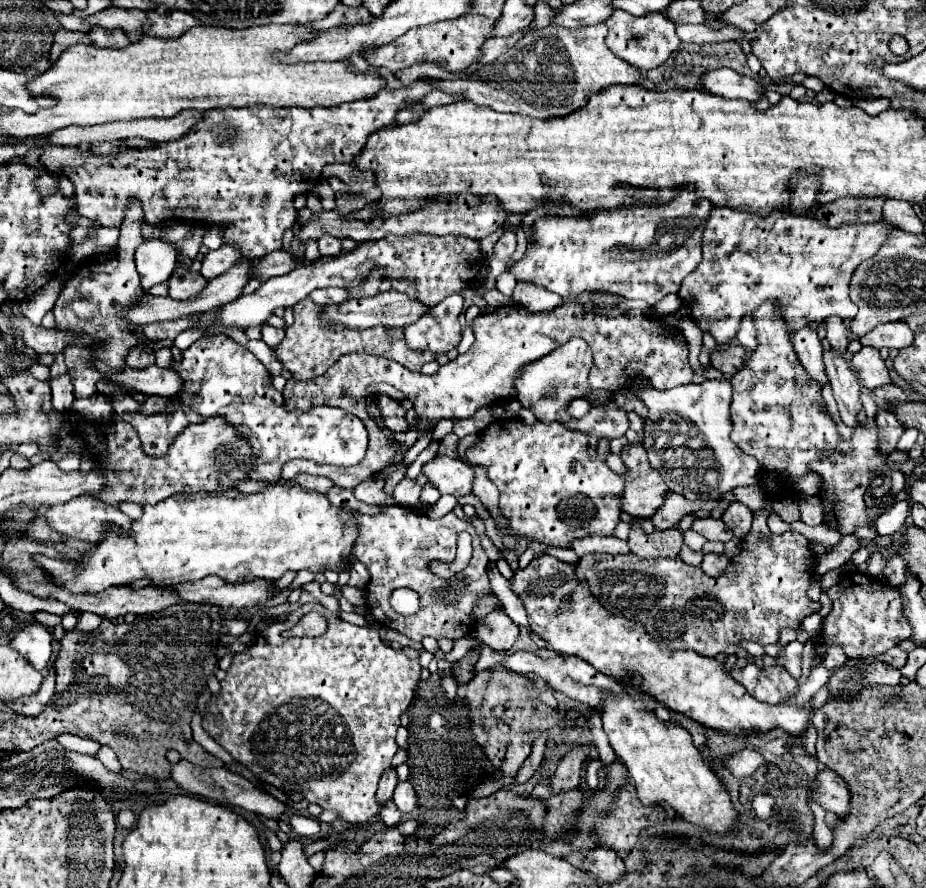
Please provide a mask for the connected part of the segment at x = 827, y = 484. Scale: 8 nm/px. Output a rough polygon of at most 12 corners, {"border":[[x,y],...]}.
{"border":[[876,420],[854,426],[828,458],[820,476],[826,526],[854,534],[872,524],[864,504],[888,456]]}

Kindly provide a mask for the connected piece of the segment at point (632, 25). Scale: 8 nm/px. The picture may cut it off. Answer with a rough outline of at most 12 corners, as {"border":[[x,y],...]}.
{"border":[[615,9],[606,44],[640,70],[668,60],[680,40],[662,12]]}

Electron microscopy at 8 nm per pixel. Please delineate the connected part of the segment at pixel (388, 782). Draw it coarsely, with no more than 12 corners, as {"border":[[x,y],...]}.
{"border":[[394,768],[380,778],[376,802],[382,808],[398,784]]}

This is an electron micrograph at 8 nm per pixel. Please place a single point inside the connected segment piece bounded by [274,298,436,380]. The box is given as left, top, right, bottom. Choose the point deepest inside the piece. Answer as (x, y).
(311, 345)

